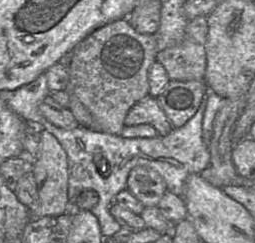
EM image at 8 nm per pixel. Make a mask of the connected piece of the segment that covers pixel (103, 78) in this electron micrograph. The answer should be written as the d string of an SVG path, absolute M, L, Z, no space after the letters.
M126 19L106 24L79 42L69 63L68 93L74 94L92 114L96 130L119 135L129 109L149 96L148 73L156 61L157 34L137 32Z

